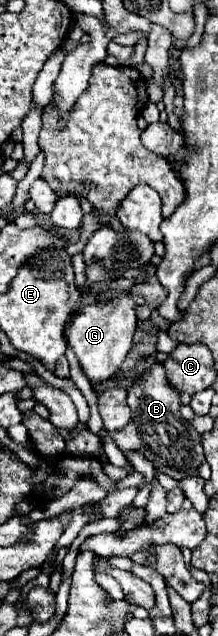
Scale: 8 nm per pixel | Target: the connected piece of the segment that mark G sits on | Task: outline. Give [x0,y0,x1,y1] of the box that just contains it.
[64,293,140,387]

